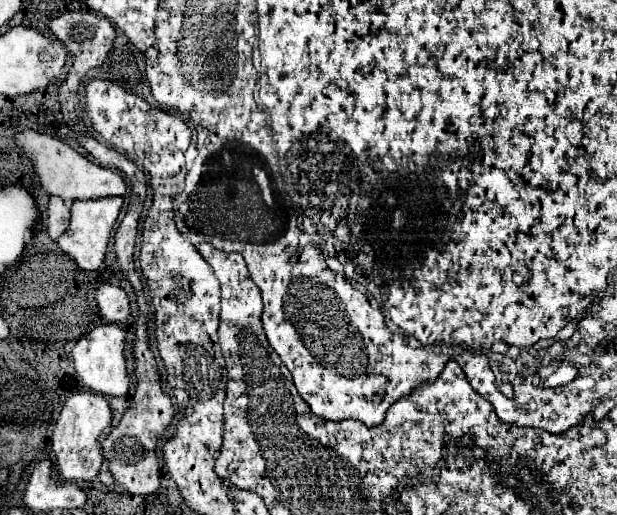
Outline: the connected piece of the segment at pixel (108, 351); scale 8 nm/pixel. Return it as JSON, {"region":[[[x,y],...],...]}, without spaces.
{"region":[[[102,324],[92,328],[86,336],[82,336],[72,350],[74,366],[84,382],[84,386],[92,392],[100,392],[104,396],[124,396],[130,388],[130,378],[126,372],[124,358],[124,330],[118,324]]]}

